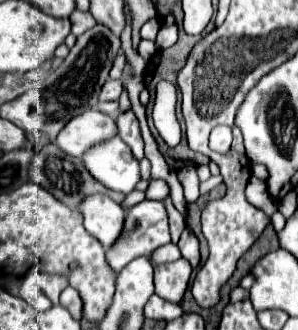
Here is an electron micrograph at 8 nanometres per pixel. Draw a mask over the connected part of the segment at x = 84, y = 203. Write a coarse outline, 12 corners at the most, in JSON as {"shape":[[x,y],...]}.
{"shape":[[107,194],[79,202],[85,230],[103,246],[121,234],[125,212]]}

